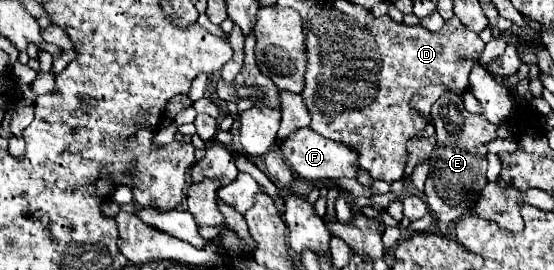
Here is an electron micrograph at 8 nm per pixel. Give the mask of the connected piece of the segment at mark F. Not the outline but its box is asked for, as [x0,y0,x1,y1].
[284,129,360,181]

